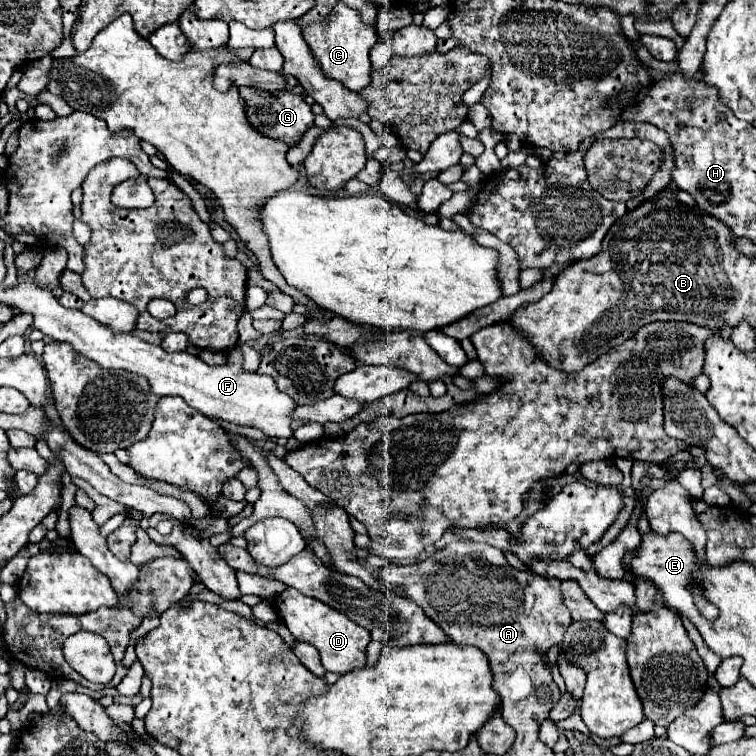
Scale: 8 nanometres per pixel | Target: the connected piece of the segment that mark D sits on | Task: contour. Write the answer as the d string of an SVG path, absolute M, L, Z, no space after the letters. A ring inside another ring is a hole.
M296 589L284 591L276 599L276 609L278 609L280 619L286 623L286 627L290 629L290 633L296 639L308 641L318 649L326 671L344 675L354 669L362 669L366 665L366 645L370 643L370 633L364 627L350 621L340 611L324 605L322 601L318 601L314 597L306 597Z

